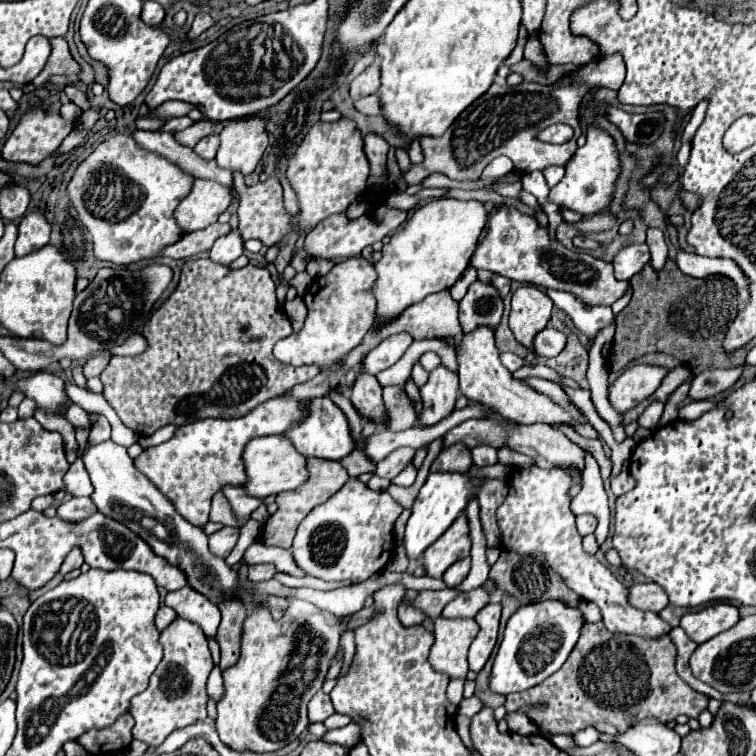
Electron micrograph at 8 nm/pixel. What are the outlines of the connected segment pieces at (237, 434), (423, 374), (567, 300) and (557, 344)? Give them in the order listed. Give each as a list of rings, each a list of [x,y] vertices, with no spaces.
[[[275,396],[275,398],[269,398],[267,402],[255,406],[255,410],[251,410],[243,418],[235,418],[235,420],[207,418],[207,420],[197,420],[197,422],[191,422],[191,424],[179,426],[171,440],[159,444],[159,446],[151,446],[151,448],[143,450],[143,454],[139,458],[135,458],[135,466],[163,494],[167,494],[167,498],[171,498],[171,502],[175,502],[175,508],[179,510],[179,514],[187,522],[191,522],[193,526],[203,528],[209,522],[209,510],[211,510],[213,494],[219,492],[223,486],[243,486],[247,482],[245,464],[243,464],[243,448],[247,446],[247,442],[257,438],[257,436],[283,434],[293,424],[301,422],[307,414],[309,414],[309,400],[297,400],[297,398],[291,398],[291,396]]]
[[[419,361],[415,362],[411,376],[413,376],[413,382],[415,382],[415,386],[417,386],[417,388],[421,388],[421,386],[429,380],[429,372],[427,372],[427,370],[423,370],[423,366],[421,366]]]
[[[545,290],[545,294],[553,300],[557,308],[565,310],[573,318],[575,326],[581,332],[585,332],[589,340],[593,340],[603,326],[613,322],[613,312],[607,306],[589,306],[571,292],[563,292],[563,290]]]
[[[545,328],[535,336],[535,354],[539,358],[555,358],[567,344],[567,336],[555,328]]]

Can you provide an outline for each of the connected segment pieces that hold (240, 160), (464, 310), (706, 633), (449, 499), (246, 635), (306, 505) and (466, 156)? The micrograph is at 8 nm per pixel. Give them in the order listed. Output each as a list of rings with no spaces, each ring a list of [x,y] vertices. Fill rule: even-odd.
[[[265,116],[227,122],[221,132],[221,146],[215,158],[217,164],[229,170],[241,170],[245,176],[251,174],[269,144],[265,126]]]
[[[475,280],[469,286],[465,298],[459,302],[459,322],[463,326],[463,334],[469,334],[479,326],[489,326],[495,332],[501,316],[503,298],[499,296],[497,288]]]
[[[713,604],[707,608],[701,608],[697,612],[687,612],[681,618],[681,628],[687,632],[687,636],[703,644],[709,638],[725,632],[727,628],[735,626],[739,622],[739,612],[731,604]]]
[[[431,472],[429,474],[427,482],[419,490],[419,496],[411,508],[411,516],[405,526],[405,550],[411,560],[419,558],[425,552],[425,548],[431,546],[453,524],[459,512],[463,512],[467,504],[473,498],[477,498],[477,492],[483,482],[485,482],[483,476],[469,476],[469,474],[459,474],[459,472],[453,472],[453,474]]]
[[[271,596],[267,602],[275,606],[287,606],[285,616],[277,622],[271,618],[269,610],[263,606],[257,606],[251,610],[243,624],[243,646],[241,646],[241,658],[235,666],[227,668],[223,672],[225,680],[225,696],[217,704],[217,732],[223,744],[237,752],[275,752],[279,748],[285,748],[289,742],[297,740],[301,732],[307,728],[307,702],[317,694],[325,682],[325,674],[331,666],[333,656],[339,650],[339,638],[343,628],[359,628],[367,624],[375,616],[375,604],[359,610],[355,616],[343,620],[333,616],[331,612],[319,610],[317,606],[305,602],[305,600],[285,600]],[[299,648],[299,662],[293,658],[293,652]]]
[[[309,458],[309,482],[295,488],[295,490],[289,490],[289,492],[283,492],[283,494],[277,494],[277,512],[273,516],[269,516],[269,520],[263,524],[263,530],[261,530],[261,542],[265,546],[281,546],[281,548],[291,548],[293,544],[293,536],[297,532],[297,526],[303,522],[303,518],[315,508],[319,506],[321,502],[327,502],[335,490],[339,490],[347,480],[349,480],[349,474],[347,470],[339,464],[339,462],[331,462],[331,460],[321,460],[321,458]]]
[[[613,54],[611,58],[597,58],[589,64],[581,66],[569,75],[561,77],[559,82],[551,86],[539,86],[533,82],[523,82],[519,86],[509,88],[493,84],[481,98],[477,98],[451,126],[441,138],[421,138],[421,148],[425,154],[425,162],[413,166],[403,174],[407,184],[421,184],[427,176],[439,172],[451,180],[477,180],[485,166],[497,156],[509,156],[515,164],[517,172],[533,172],[543,170],[547,166],[565,166],[567,160],[577,150],[577,138],[581,136],[579,122],[579,106],[592,86],[607,87],[618,91],[626,74],[623,58]],[[535,124],[569,124],[575,130],[575,136],[565,144],[545,144],[535,138],[539,128]],[[507,132],[515,132],[507,140]]]

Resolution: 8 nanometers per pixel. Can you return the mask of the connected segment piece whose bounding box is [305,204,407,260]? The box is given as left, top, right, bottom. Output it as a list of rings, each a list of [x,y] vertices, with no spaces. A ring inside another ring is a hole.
[[[377,204],[375,210],[371,214],[365,214],[357,220],[347,220],[345,212],[343,214],[335,214],[331,218],[325,218],[323,222],[319,222],[305,238],[305,248],[315,256],[315,258],[327,258],[327,260],[343,260],[343,258],[351,258],[351,256],[361,256],[361,250],[365,246],[371,246],[373,242],[379,242],[385,234],[397,230],[407,218],[405,210],[391,210],[385,208],[383,204]],[[379,216],[383,218],[379,224],[375,224],[371,218]]]

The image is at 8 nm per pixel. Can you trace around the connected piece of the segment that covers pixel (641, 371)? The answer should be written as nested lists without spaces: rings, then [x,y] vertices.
[[[635,364],[627,366],[623,374],[609,386],[609,402],[617,412],[627,412],[645,398],[649,398],[667,376],[667,368]]]

